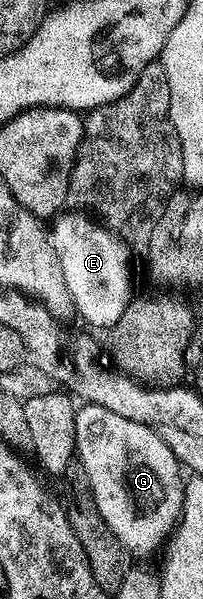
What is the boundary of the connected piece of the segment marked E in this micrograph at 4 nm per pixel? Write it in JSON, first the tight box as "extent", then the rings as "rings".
{"extent":[50,210,132,330],"rings":[[[78,210],[59,215],[53,224],[50,241],[56,250],[56,258],[60,258],[64,282],[68,282],[73,311],[78,311],[92,327],[108,330],[118,321],[120,314],[124,314],[132,299],[130,249],[119,236]]]}

